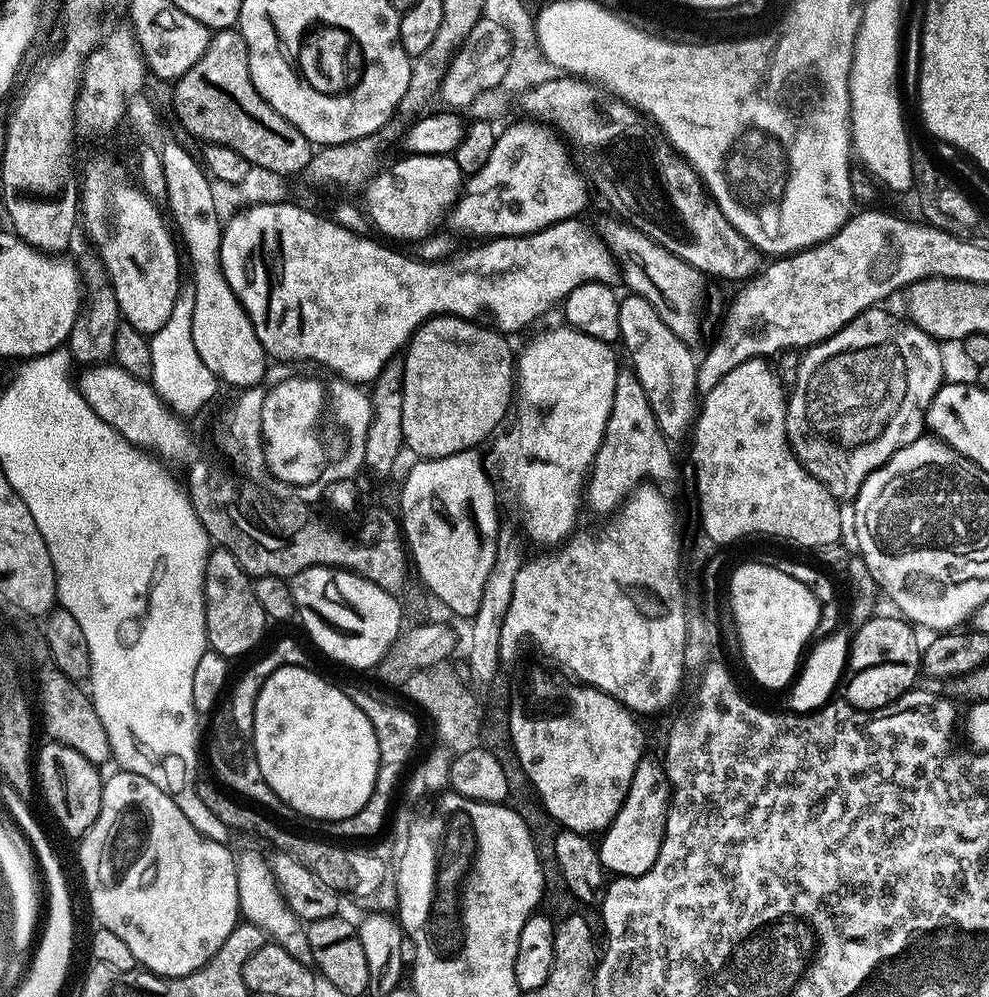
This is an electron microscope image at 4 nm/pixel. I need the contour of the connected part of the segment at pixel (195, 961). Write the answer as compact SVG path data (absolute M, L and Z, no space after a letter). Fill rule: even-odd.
M116 770L112 777L108 776L103 781L102 804L97 821L78 840L78 845L80 845L80 868L84 871L84 884L88 887L88 900L92 903L92 912L96 915L95 923L118 934L118 938L122 938L122 942L130 946L130 954L134 954L136 963L141 969L169 978L197 972L206 962L210 962L210 958L214 958L214 954L218 954L222 942L226 942L226 938L230 938L230 934L236 929L236 925L241 923L236 856L231 852L231 847L222 842L214 842L201 834L190 822L190 818L186 818L186 814L178 810L176 803L161 788L154 786L154 782L150 782L150 778L142 778L138 774L123 770Z

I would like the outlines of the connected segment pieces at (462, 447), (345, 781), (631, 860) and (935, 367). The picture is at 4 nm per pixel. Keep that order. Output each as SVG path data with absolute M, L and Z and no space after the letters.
M433 316L427 320L408 341L403 349L402 367L403 367L403 394L402 394L402 434L404 435L403 447L409 452L413 452L413 457L421 460L437 460L438 458L446 458L450 454L458 454L459 452L471 452L479 449L480 443L491 437L497 431L496 427L504 420L504 415L509 415L510 409L514 404L514 377L516 375L516 365L514 363L514 348L508 345L508 340L500 332L495 332L492 328L483 328L477 321L472 318L462 316Z
M293 662L284 665L284 667L278 670L274 670L274 674L270 674L270 678L264 680L264 683L260 685L254 697L254 703L250 709L250 717L252 716L250 743L253 750L256 751L258 770L262 770L262 778L266 778L270 790L274 790L274 794L279 798L281 805L287 806L289 804L294 811L301 812L304 816L313 816L316 820L325 820L325 822L345 820L354 814L358 814L358 810L362 810L362 806L366 806L366 802L374 790L374 782L380 769L376 731L368 715L360 709L359 703L353 697L351 700L338 685L331 684L328 680L323 680L318 673L311 672L308 668L299 668L298 664Z
M641 758L634 770L633 781L625 796L624 805L618 810L612 823L604 829L598 840L601 866L613 877L638 877L646 874L650 866L654 866L654 858L658 858L658 850L662 850L662 838L666 830L668 805L670 803L670 787L668 776L664 773L664 765L659 759Z
M880 306L867 308L842 330L807 349L800 356L796 387L791 389L786 400L784 431L788 434L789 445L793 451L797 448L804 450L800 460L802 467L805 468L810 464L818 468L820 464L820 468L826 470L826 472L815 472L812 476L825 486L830 486L830 489L834 488L830 490L830 494L840 502L852 498L854 488L844 488L844 486L860 486L860 484L826 482L828 474L832 472L834 480L836 476L838 480L852 480L854 476L865 479L874 470L883 468L895 452L902 450L902 446L910 446L910 442L925 435L928 407L942 383L941 345L907 319L899 320L898 317L891 316L882 309Z

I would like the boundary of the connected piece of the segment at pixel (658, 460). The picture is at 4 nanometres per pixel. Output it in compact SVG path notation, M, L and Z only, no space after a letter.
M630 370L617 371L614 406L606 424L604 440L598 446L598 454L586 481L587 511L589 508L590 511L607 517L615 513L645 482L674 479L676 460L668 447L669 441L660 433L654 410L636 376Z

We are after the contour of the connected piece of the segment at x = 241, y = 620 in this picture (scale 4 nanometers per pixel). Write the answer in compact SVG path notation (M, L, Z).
M219 546L208 553L204 571L204 605L206 606L206 634L209 649L223 656L244 656L264 636L264 627L270 624L268 615L258 606L254 594L253 577L238 566L238 558L230 550Z

